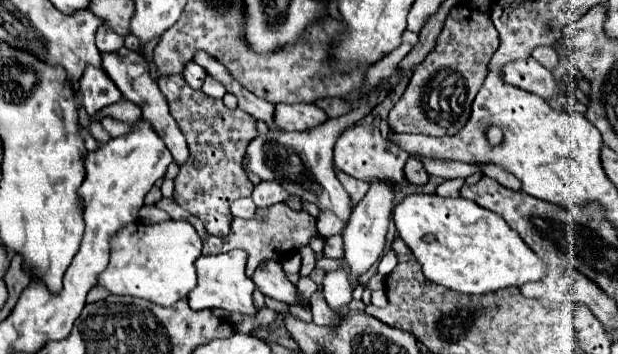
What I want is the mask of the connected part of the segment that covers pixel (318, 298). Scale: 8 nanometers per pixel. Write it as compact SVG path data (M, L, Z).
M317 289L317 293L311 297L311 311L315 325L333 325L333 321L337 319L337 313L327 305L323 297L323 289Z

